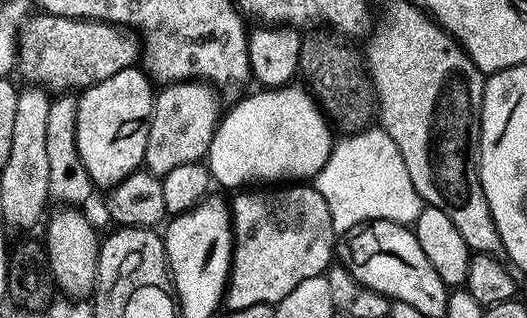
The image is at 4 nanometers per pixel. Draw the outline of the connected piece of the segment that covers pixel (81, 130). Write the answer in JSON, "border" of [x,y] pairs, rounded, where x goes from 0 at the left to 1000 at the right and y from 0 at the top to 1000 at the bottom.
{"border":[[[252,208],[239,211],[230,230],[214,230],[214,242],[199,242],[199,255],[180,261],[148,302],[146,481],[154,487],[161,531],[169,531],[169,557],[180,572],[182,591],[214,591],[271,525],[290,321],[287,274],[290,277],[288,252],[262,208]]]}

